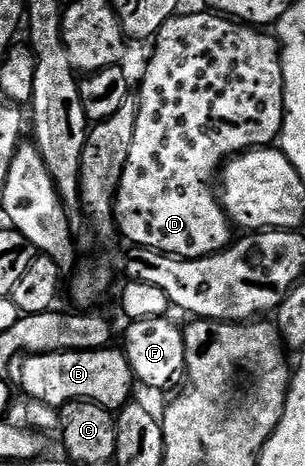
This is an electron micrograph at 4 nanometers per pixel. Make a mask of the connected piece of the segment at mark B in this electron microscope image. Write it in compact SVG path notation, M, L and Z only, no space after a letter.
M121 349L96 351L59 350L57 354L32 354L23 357L22 390L34 402L61 408L69 402L94 402L117 412L131 401L136 379Z

